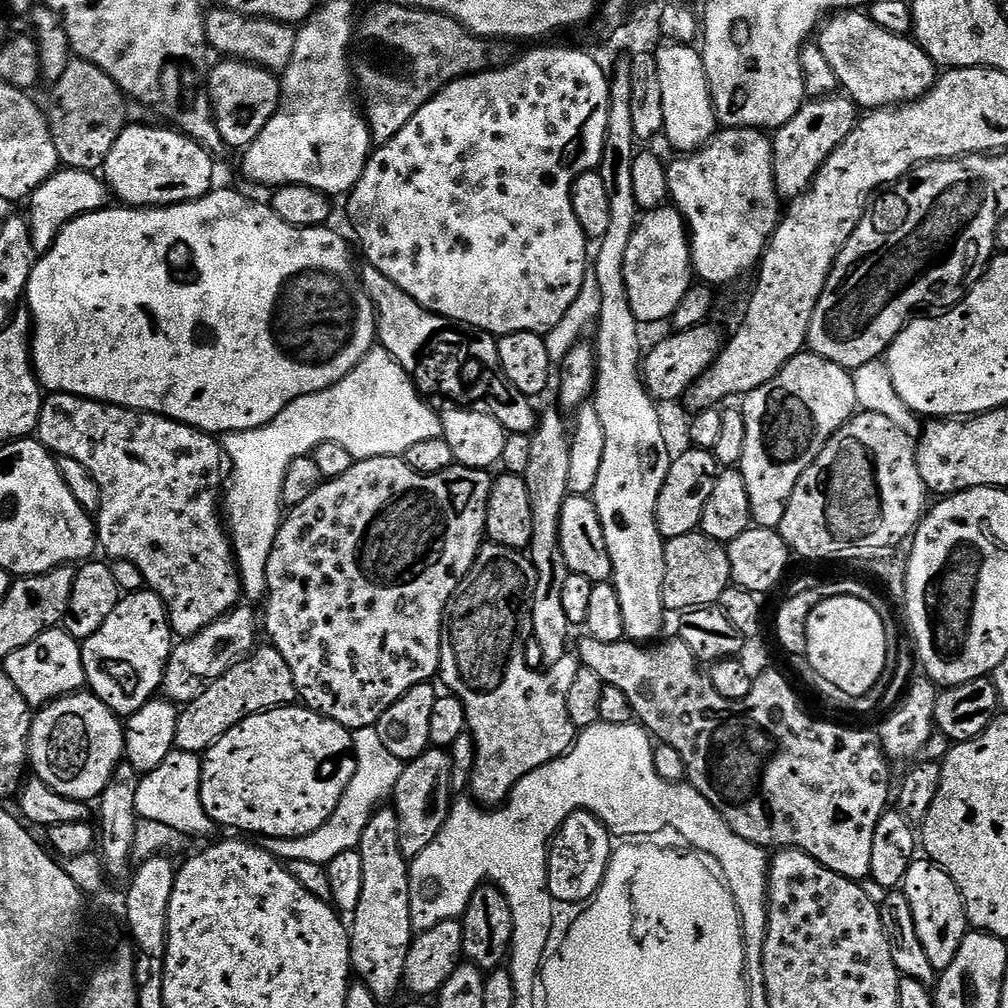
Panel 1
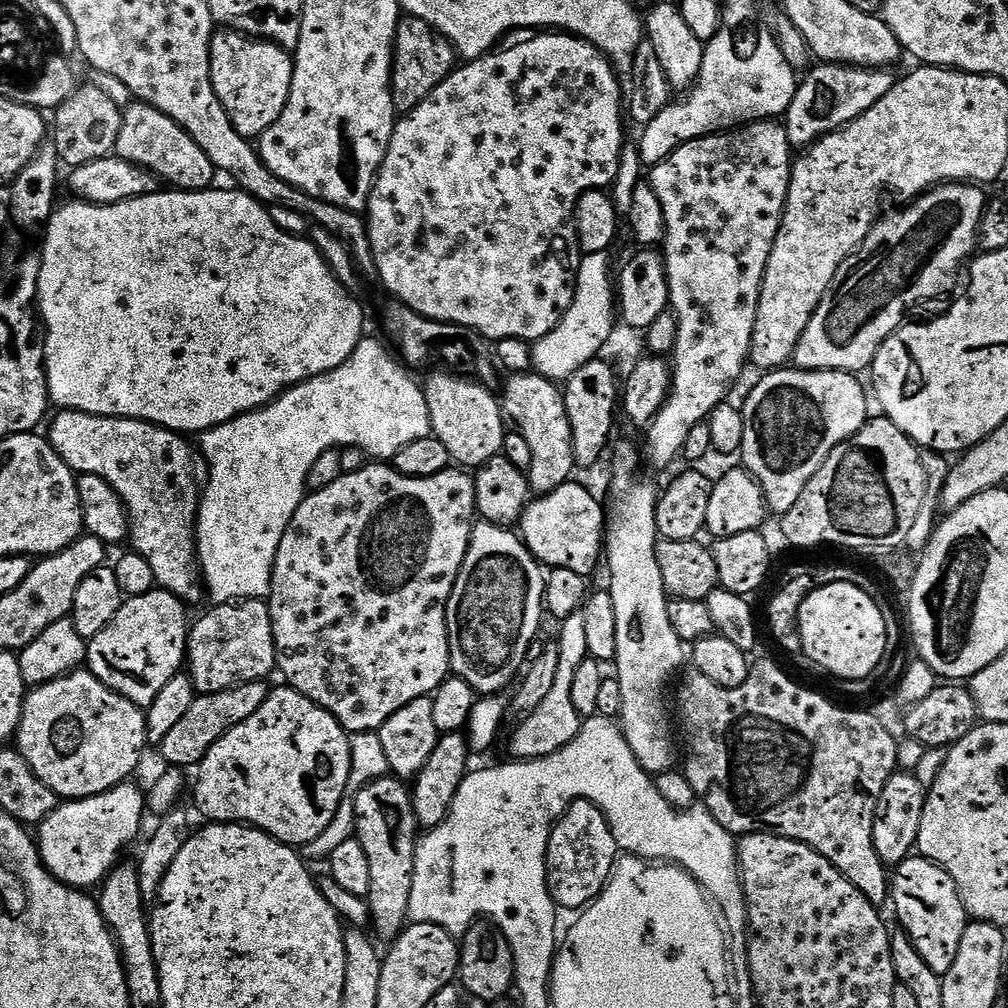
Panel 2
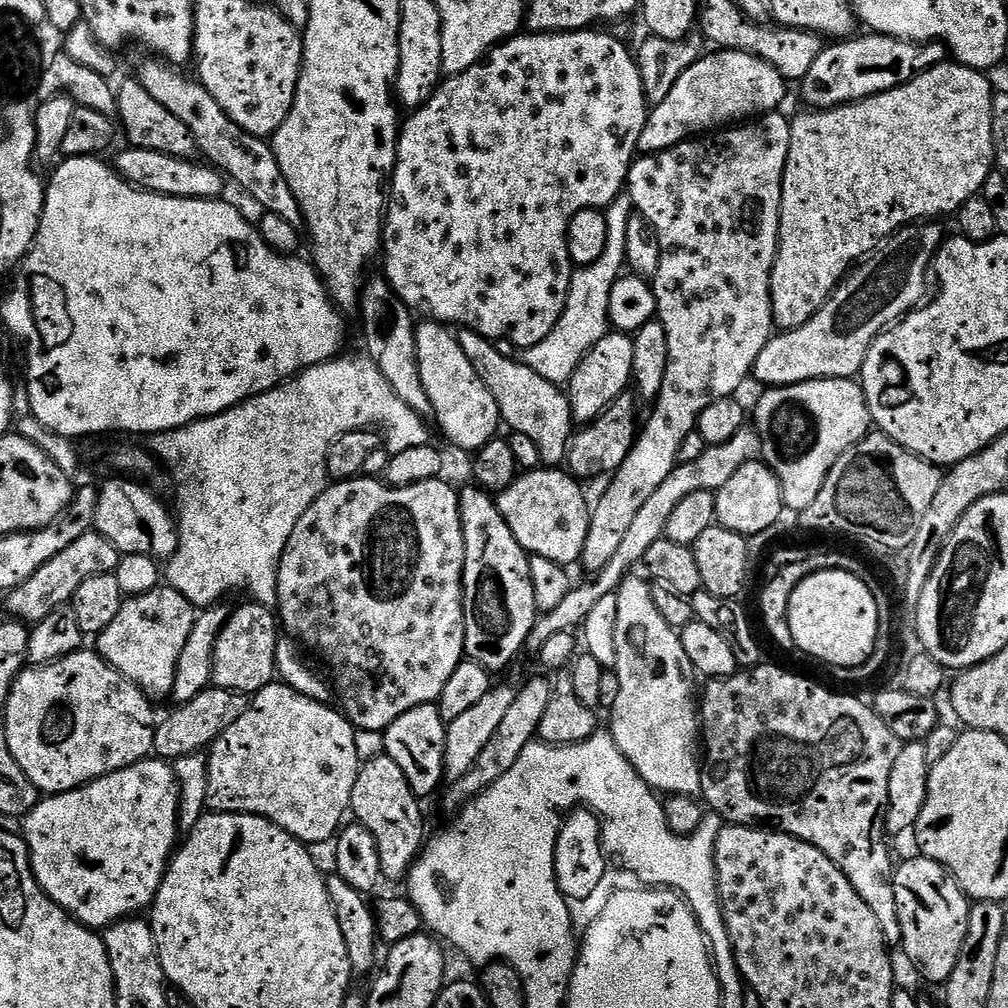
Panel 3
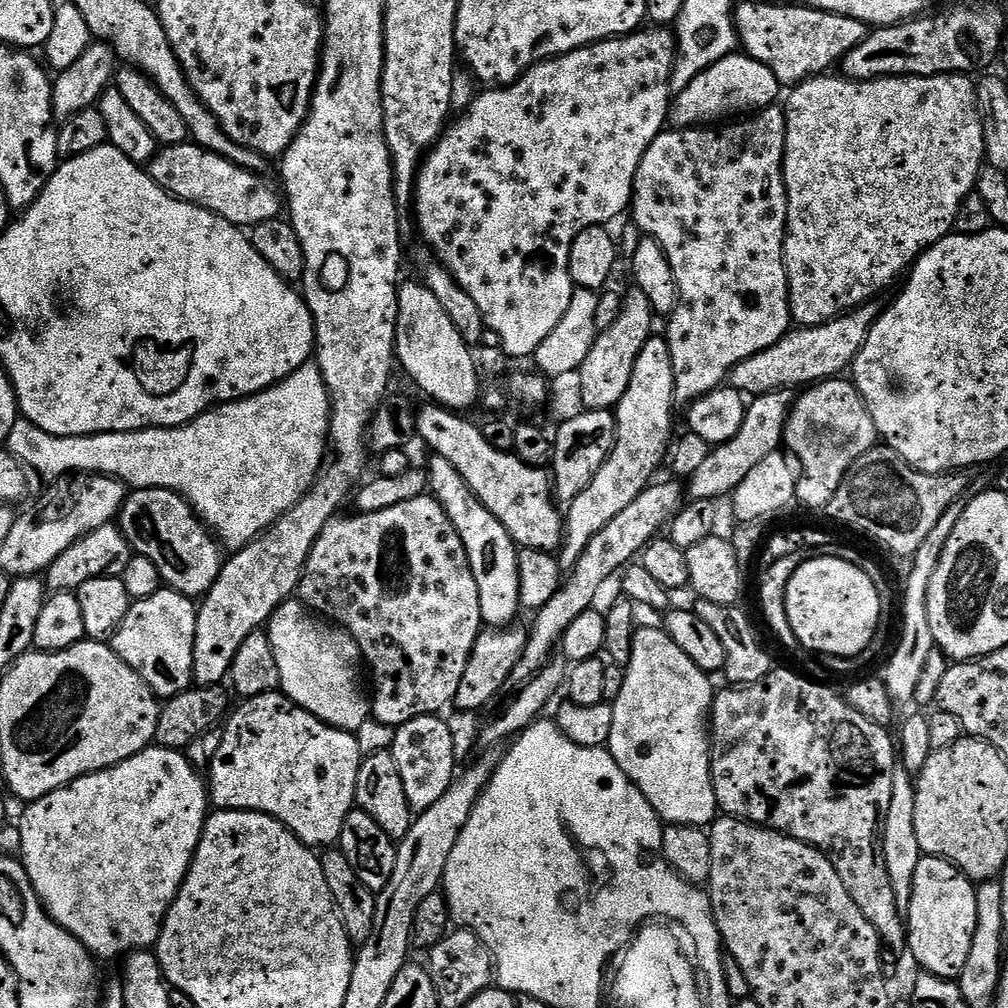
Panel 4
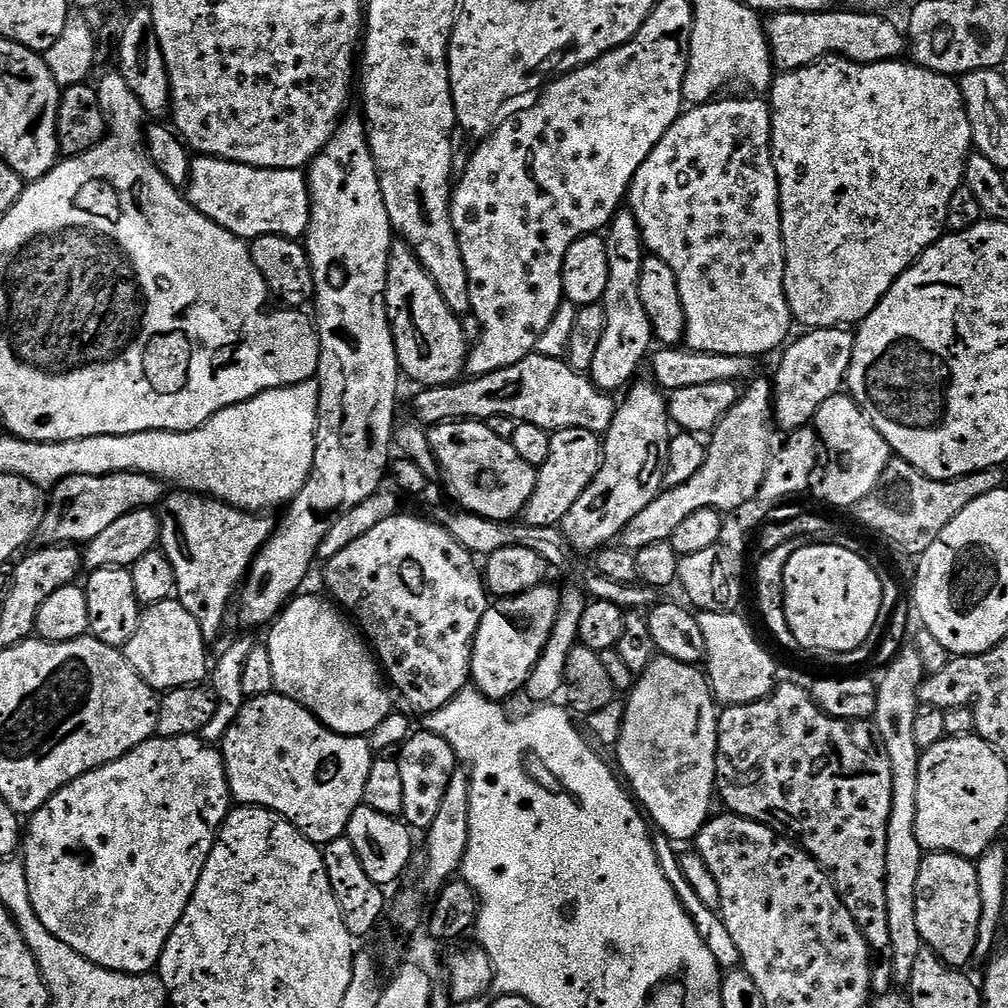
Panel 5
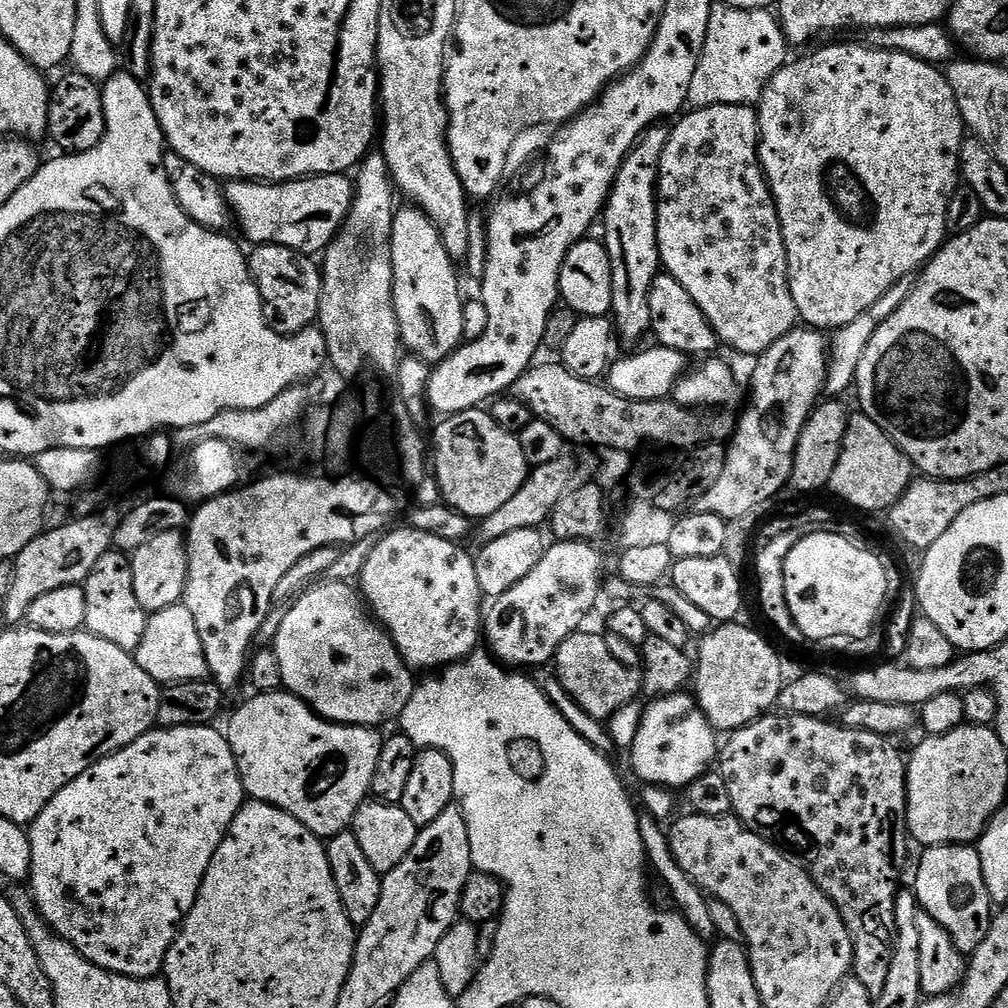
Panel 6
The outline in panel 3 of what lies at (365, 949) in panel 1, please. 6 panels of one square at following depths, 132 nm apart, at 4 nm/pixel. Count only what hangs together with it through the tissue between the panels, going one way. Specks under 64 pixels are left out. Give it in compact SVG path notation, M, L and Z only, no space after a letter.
M385 754L361 763L360 773L354 782L350 812L355 823L374 834L378 862L382 862L382 877L400 880L404 876L405 879L425 847L424 816L420 813L420 804L414 790L410 790L410 782L406 782L406 774L402 774L394 758Z

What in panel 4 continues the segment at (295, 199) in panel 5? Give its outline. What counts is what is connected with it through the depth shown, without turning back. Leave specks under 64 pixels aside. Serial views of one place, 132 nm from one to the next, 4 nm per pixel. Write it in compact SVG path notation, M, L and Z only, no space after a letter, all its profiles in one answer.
M194 143L169 144L161 147L146 165L148 177L162 190L166 190L178 200L185 200L199 208L210 210L226 222L248 230L267 220L277 219L282 212L282 196L269 181L255 176L250 170L230 162L224 156L214 154Z

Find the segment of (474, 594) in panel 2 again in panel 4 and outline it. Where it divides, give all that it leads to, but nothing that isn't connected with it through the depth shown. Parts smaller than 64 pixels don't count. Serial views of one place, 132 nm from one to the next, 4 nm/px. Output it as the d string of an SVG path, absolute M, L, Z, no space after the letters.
M433 455L431 459L432 461L426 464L428 486L431 495L442 506L446 518L450 518L454 530L458 530L458 534L466 546L470 570L474 570L474 582L478 582L480 619L485 625L496 630L511 625L515 621L512 619L518 614L521 615L522 612L520 591L518 590L518 558L516 557L518 545L512 541L512 535L508 533L506 526L502 526L502 522L498 522L498 518L494 518L494 514L490 514L490 510L486 510L486 506L482 506L482 502L473 494L470 486L466 486L462 474L458 474L458 470L454 470L454 466L450 466L450 462L446 462L446 458Z

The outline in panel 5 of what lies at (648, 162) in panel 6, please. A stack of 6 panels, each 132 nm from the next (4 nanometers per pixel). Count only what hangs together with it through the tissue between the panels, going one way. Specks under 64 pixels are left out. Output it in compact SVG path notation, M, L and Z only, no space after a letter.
M621 210L612 217L606 239L610 262L610 278L606 282L606 294L602 301L606 310L606 335L598 345L598 350L594 350L590 378L603 392L616 394L616 391L619 393L627 389L637 379L636 371L640 363L643 360L645 363L653 351L654 337L650 318L646 318L646 310L638 294L638 278L642 278L646 249L640 238L640 227L631 210Z

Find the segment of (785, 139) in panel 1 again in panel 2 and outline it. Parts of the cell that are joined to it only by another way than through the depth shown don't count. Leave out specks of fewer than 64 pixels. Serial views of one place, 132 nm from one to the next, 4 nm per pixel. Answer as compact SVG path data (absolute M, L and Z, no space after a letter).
M821 63L813 67L805 75L809 76L795 85L788 111L782 117L789 144L793 149L804 150L823 136L853 124L870 106L890 94L897 81L890 73L888 68L854 68L846 64Z

